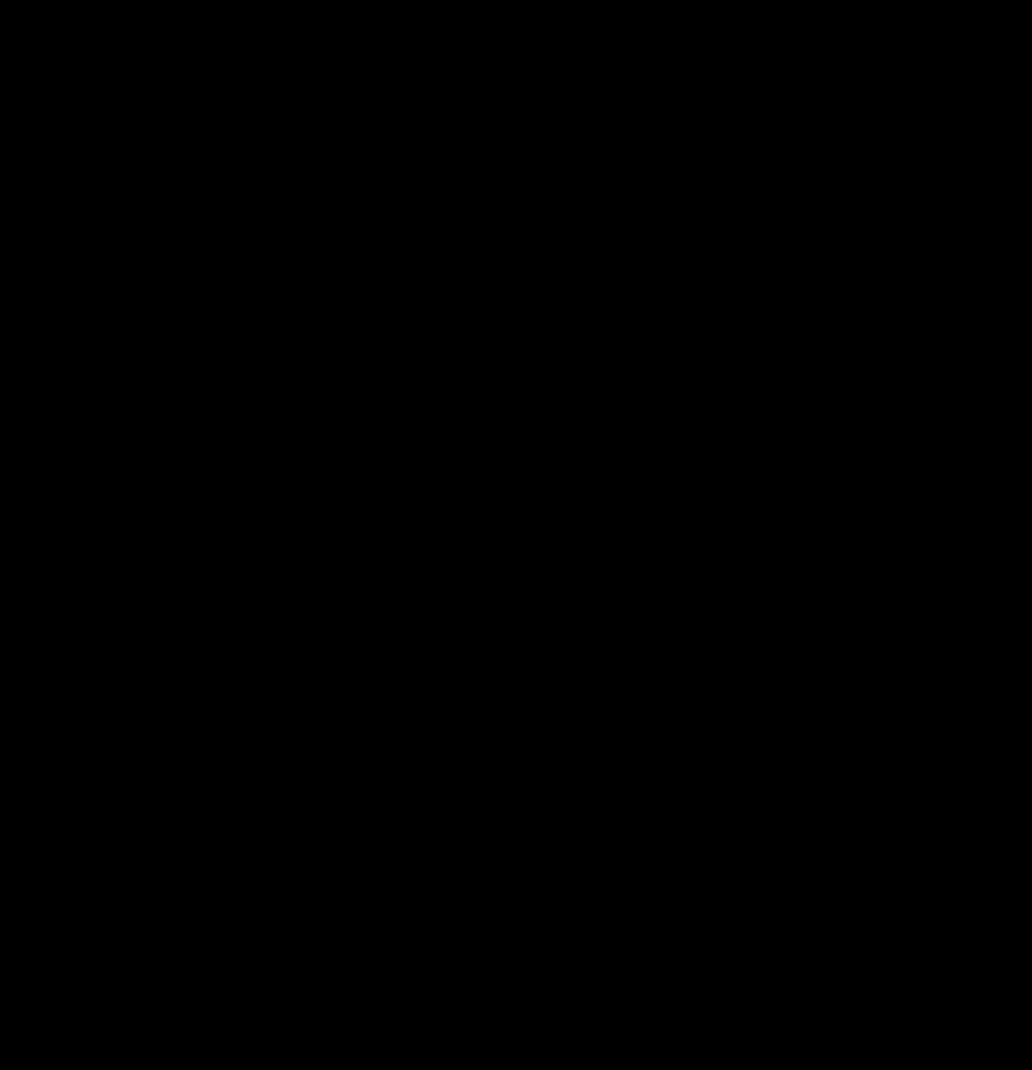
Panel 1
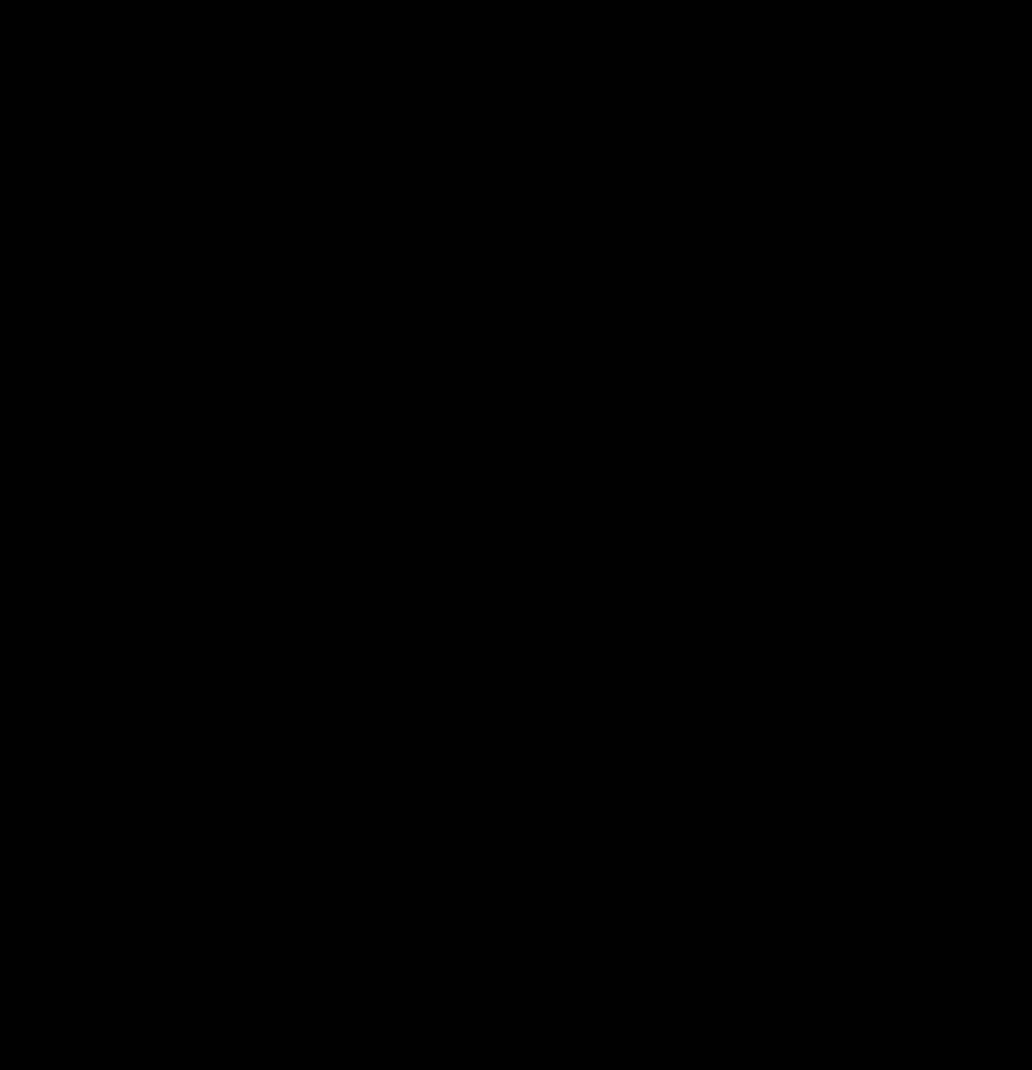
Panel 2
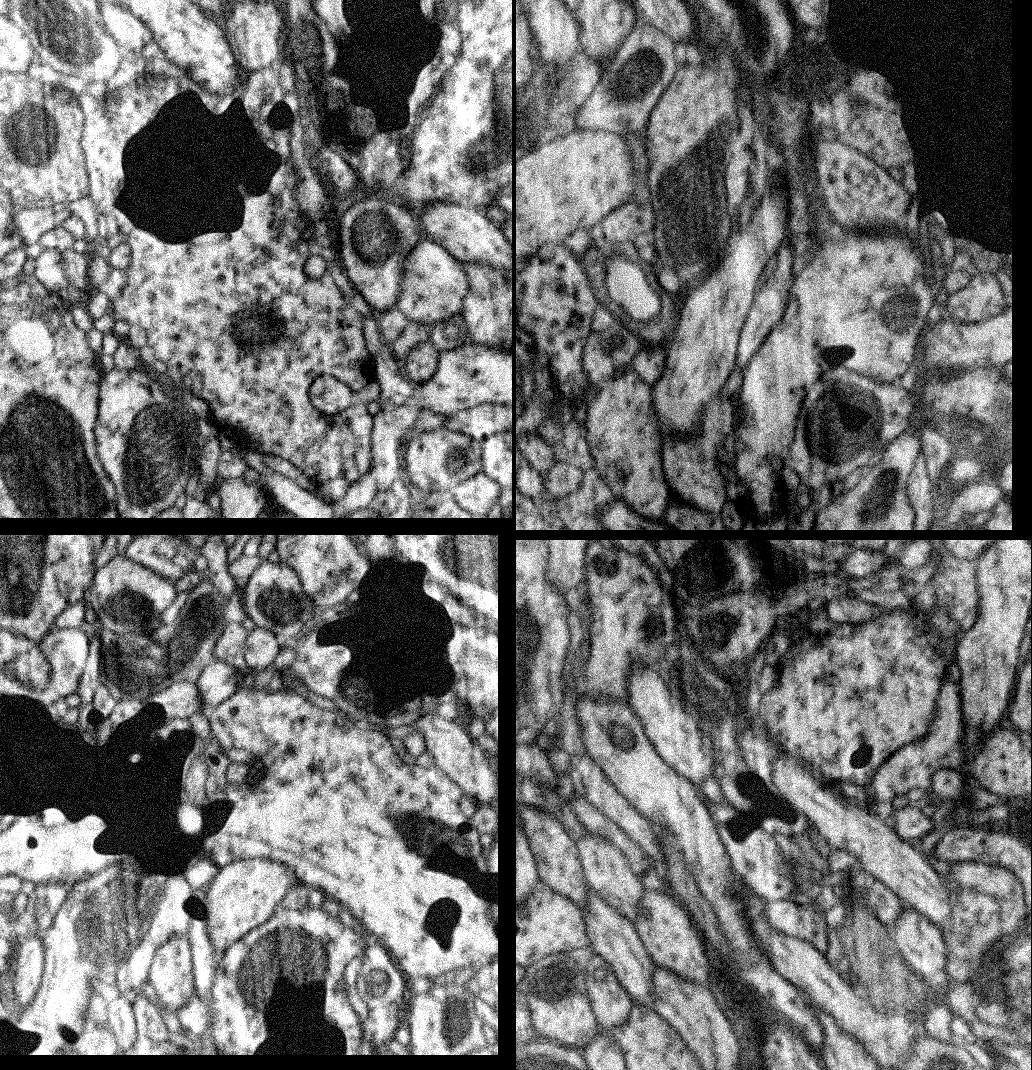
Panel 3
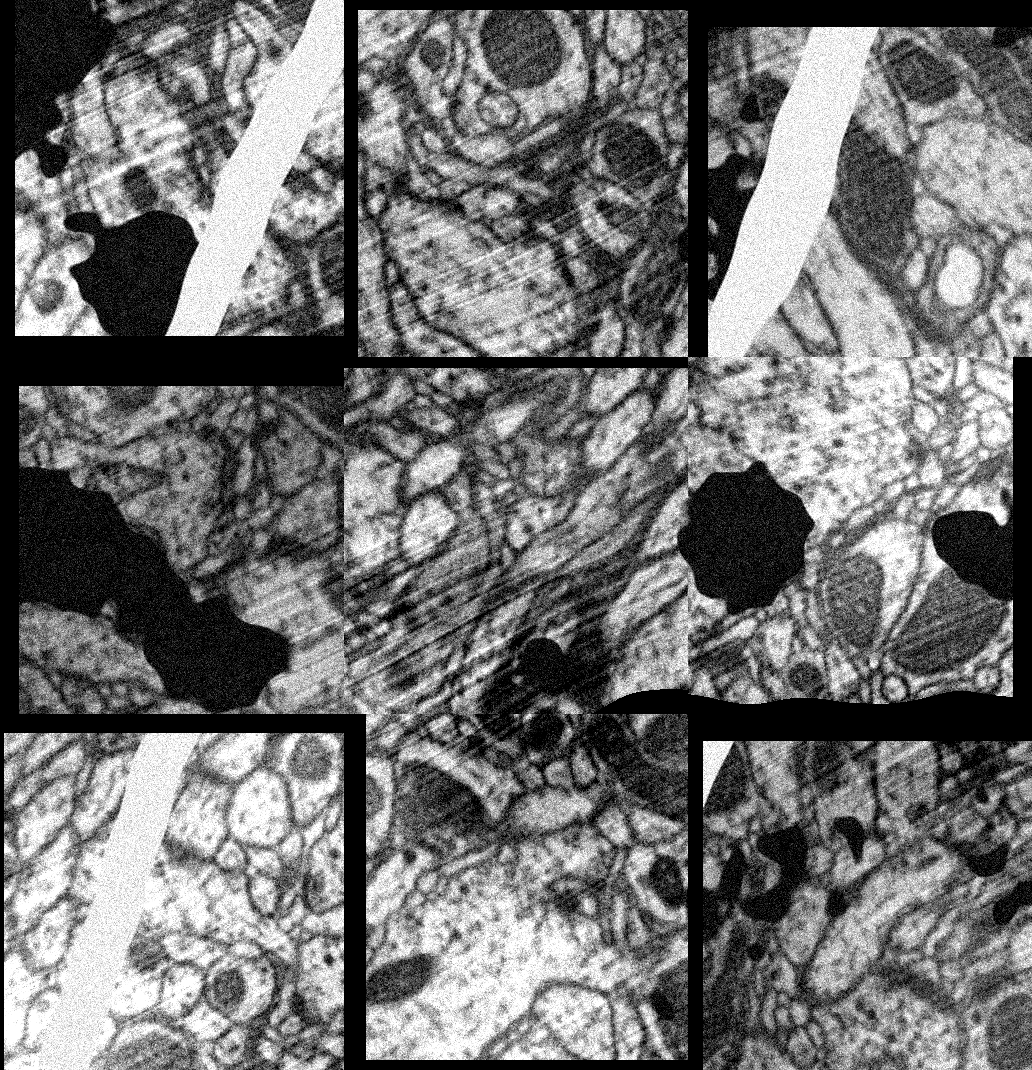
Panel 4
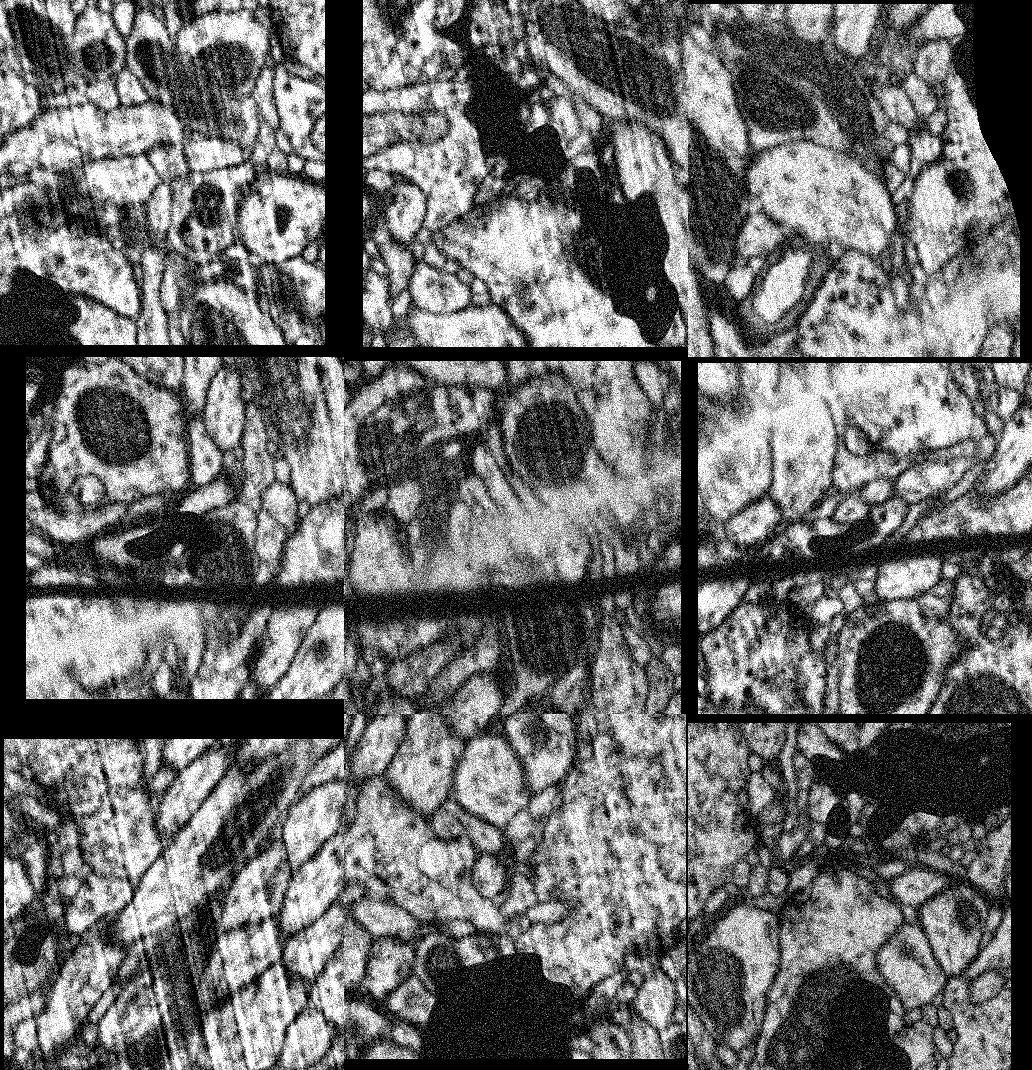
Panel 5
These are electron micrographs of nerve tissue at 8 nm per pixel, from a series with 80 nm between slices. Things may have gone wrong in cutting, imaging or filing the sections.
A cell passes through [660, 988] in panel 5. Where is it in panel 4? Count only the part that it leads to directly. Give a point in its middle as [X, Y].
[772, 643]

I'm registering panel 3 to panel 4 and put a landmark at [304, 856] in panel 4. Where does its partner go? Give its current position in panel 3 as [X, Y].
[375, 330]

